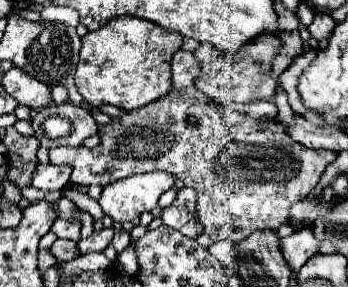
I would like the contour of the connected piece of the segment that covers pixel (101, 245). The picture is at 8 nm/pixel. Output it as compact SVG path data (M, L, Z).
M104 228L104 230L100 230L100 232L94 232L90 238L80 240L80 242L78 242L78 248L80 248L82 254L102 252L102 250L112 242L112 236L114 236L114 228Z

